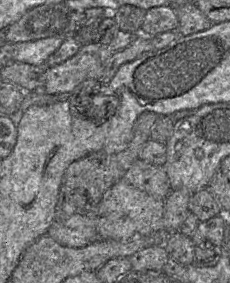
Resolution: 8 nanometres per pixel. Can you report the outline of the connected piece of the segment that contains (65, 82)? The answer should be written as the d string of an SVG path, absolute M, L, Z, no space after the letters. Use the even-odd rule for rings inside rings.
M83 44L72 57L47 69L42 91L48 95L68 96L80 83L100 79L112 53L107 44Z

